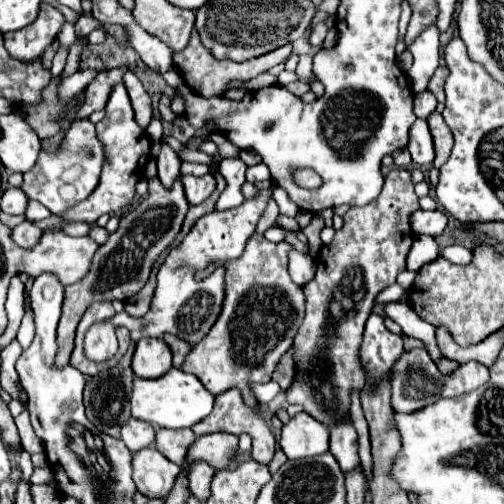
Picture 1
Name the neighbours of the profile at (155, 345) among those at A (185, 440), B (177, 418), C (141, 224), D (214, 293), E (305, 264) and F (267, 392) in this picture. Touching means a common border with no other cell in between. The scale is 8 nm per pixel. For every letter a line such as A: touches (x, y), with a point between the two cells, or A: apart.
A: apart
B: touches (154, 377)
C: apart
D: touches (149, 337)
E: apart
F: apart

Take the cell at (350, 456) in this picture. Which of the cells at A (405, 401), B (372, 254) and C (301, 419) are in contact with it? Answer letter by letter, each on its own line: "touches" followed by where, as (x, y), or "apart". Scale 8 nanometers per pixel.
A: apart
B: touches (338, 423)
C: touches (328, 439)

